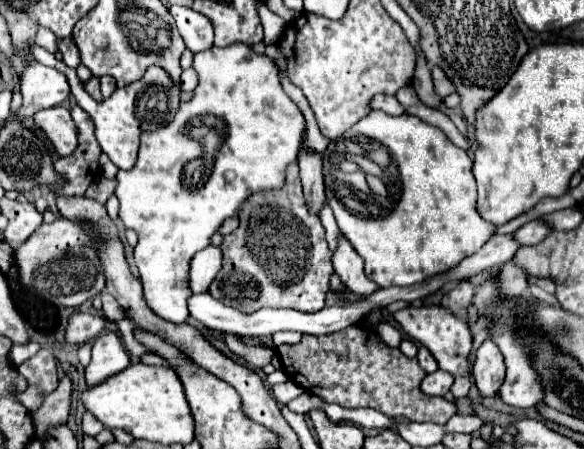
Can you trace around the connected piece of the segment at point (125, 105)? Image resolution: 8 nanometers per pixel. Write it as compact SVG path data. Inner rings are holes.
M30 42L28 46L30 46L30 54L36 60L40 60L46 66L54 66L54 68L58 68L58 70L62 70L66 74L78 106L82 106L88 112L88 116L94 120L94 128L96 128L94 132L96 132L96 140L98 140L102 152L118 168L122 168L122 170L130 170L136 164L136 154L138 154L138 144L140 144L140 132L144 132L144 130L156 130L160 126L166 126L170 122L170 118L174 118L174 114L178 110L180 88L158 66L150 66L140 80L132 82L130 86L116 88L110 98L106 98L104 102L96 102L96 100L92 100L86 94L82 82L76 76L76 70L66 68L64 62L58 62L54 58L54 54L50 54L46 48L38 46L36 42Z

